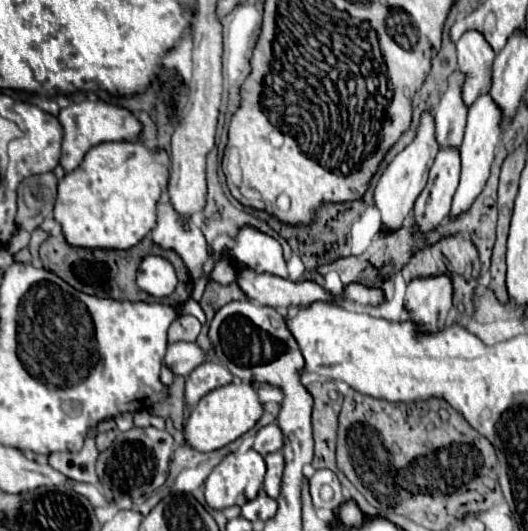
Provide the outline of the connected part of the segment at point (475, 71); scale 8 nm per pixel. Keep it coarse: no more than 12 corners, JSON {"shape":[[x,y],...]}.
{"shape":[[481,32],[457,42],[463,100],[489,90],[495,52]]}

